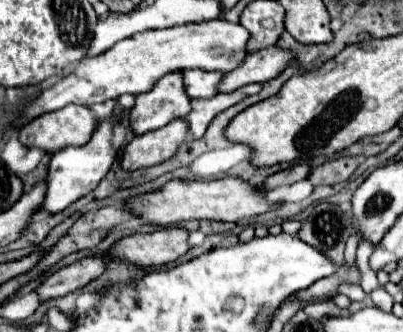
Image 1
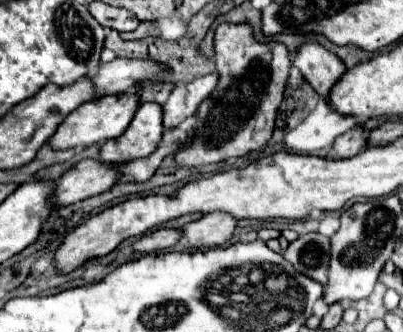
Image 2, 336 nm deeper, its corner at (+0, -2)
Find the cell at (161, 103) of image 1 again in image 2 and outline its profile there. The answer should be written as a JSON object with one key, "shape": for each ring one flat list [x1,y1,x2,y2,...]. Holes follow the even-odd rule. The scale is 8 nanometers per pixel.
{"shape":[[145,102,137,108,129,128,119,138,111,138,101,146,101,160,105,162,129,162,141,156,149,156,163,138,161,104]]}

